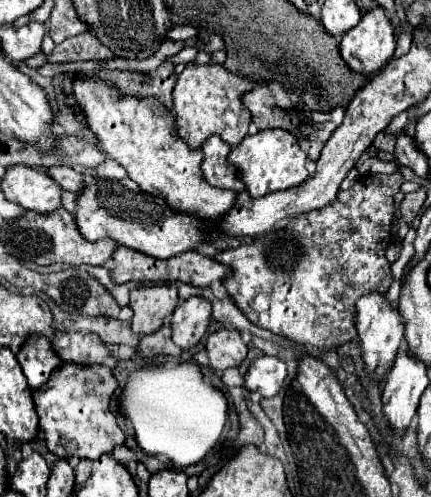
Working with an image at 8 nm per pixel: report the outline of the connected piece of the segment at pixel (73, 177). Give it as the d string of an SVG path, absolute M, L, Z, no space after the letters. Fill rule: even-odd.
M51 166L49 176L53 176L55 182L59 182L59 186L63 186L63 190L71 190L75 194L81 194L85 190L83 174L75 172L69 166Z

